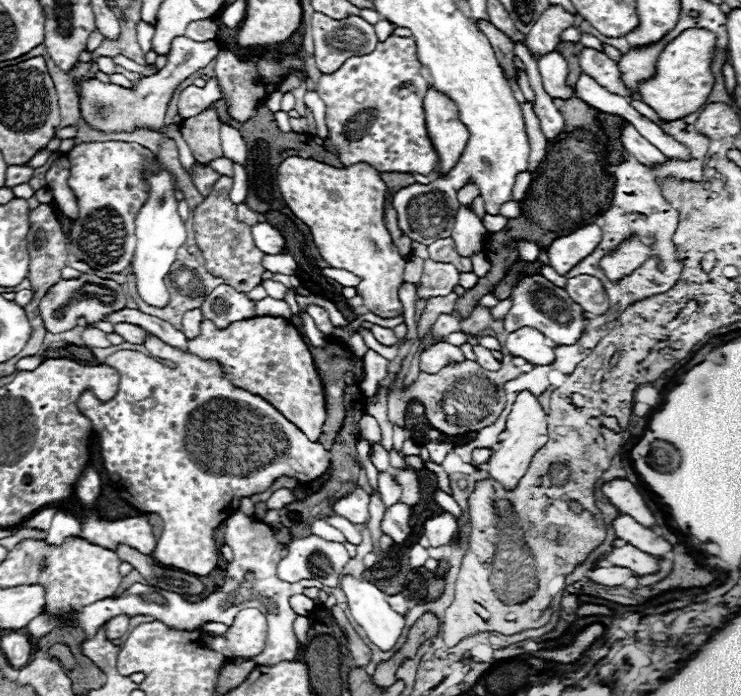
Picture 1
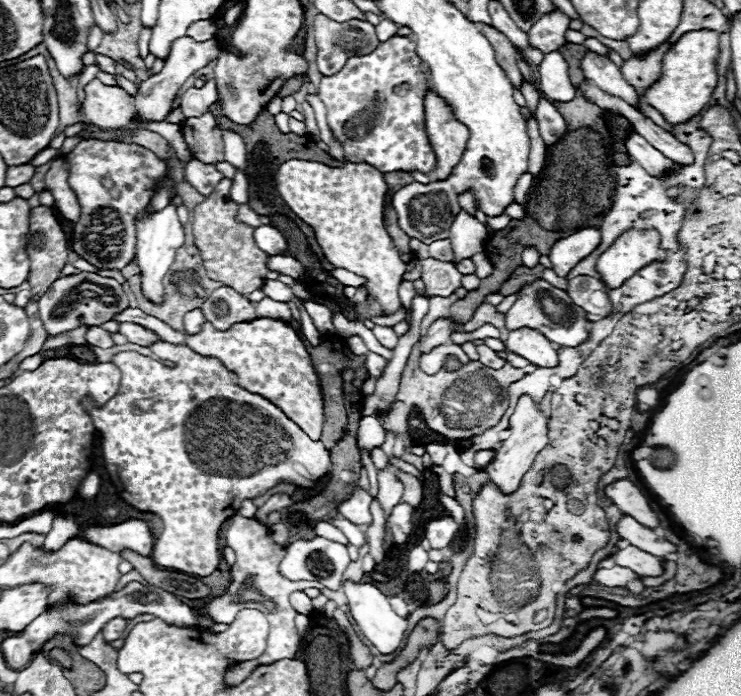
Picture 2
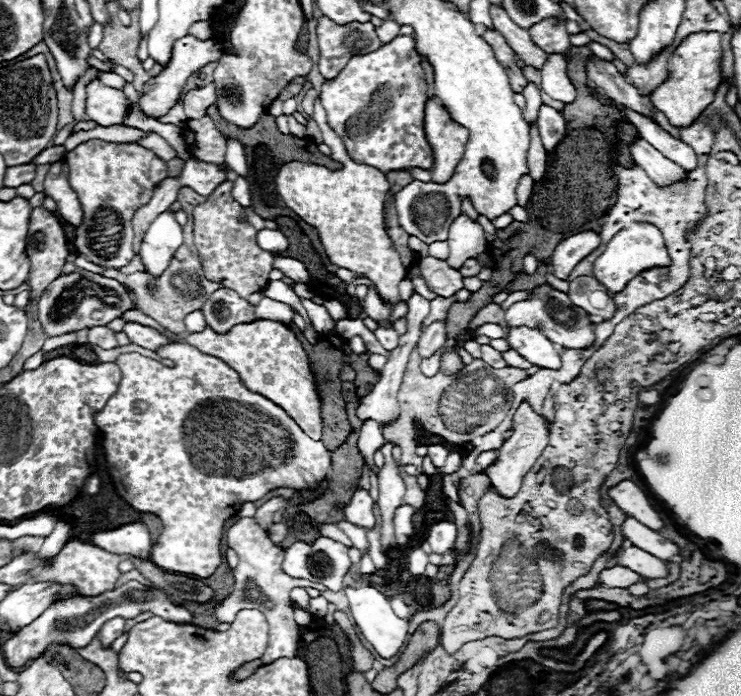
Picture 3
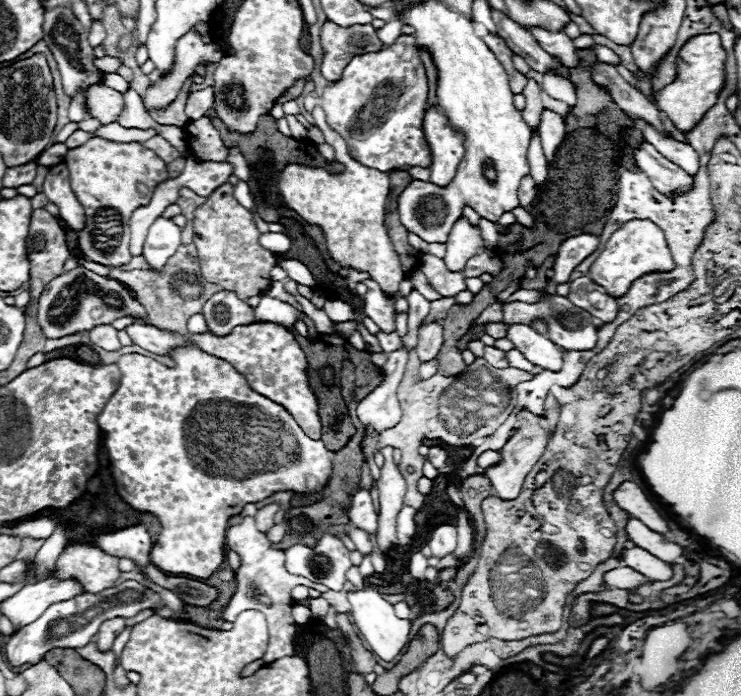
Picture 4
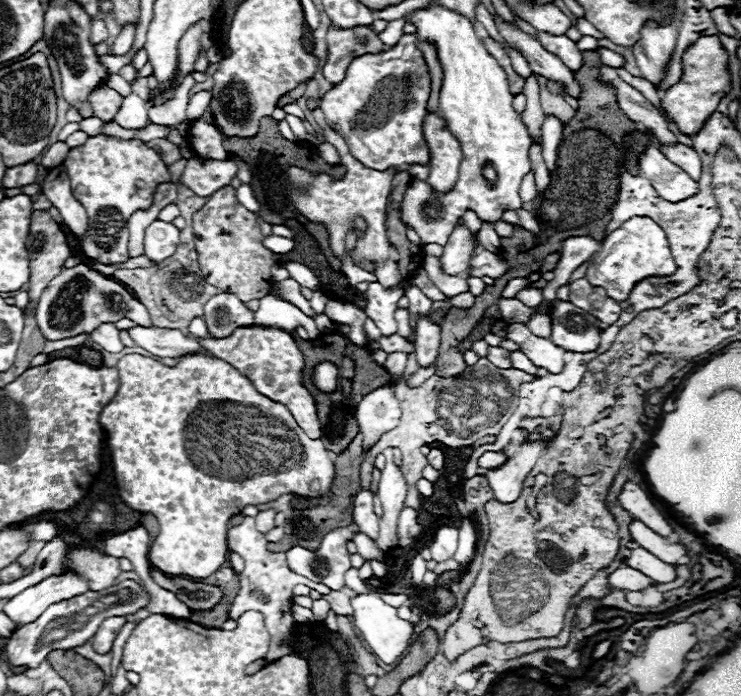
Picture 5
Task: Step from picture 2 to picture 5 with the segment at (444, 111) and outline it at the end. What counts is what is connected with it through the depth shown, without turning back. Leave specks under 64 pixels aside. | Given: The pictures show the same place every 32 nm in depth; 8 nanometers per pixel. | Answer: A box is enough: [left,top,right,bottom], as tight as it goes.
[424,114,462,192]

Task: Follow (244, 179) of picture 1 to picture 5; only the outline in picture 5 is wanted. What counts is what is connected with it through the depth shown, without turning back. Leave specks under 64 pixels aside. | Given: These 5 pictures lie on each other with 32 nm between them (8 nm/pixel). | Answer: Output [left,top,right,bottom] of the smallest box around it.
[236,184,260,212]

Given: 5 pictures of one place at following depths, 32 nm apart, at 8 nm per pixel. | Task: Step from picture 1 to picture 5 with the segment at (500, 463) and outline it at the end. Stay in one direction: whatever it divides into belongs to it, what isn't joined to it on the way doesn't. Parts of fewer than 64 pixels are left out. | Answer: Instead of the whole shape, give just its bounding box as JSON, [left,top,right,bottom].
[486,444,544,504]

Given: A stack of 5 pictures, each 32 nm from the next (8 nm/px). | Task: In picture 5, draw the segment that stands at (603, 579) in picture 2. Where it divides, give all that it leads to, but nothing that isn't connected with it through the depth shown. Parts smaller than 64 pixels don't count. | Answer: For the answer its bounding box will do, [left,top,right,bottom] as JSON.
[608,566,654,592]

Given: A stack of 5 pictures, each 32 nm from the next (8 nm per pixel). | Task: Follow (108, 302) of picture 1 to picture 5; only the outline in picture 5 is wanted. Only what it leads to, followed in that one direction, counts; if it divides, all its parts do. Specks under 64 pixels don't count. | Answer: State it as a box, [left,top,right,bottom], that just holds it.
[36,264,152,340]

